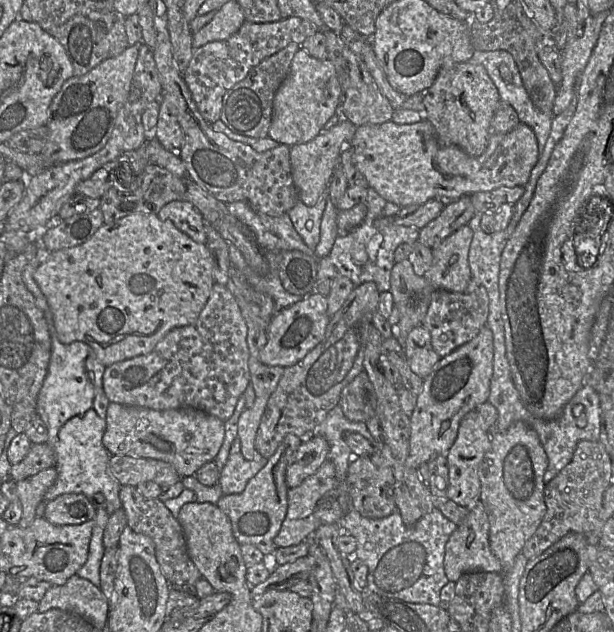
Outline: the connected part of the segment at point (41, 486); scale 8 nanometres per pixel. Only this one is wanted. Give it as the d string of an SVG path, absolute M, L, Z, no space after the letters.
M54 467L16 482L17 494L22 507L22 516L17 524L28 527L36 518L36 509L44 499L48 489L56 482L57 471Z

